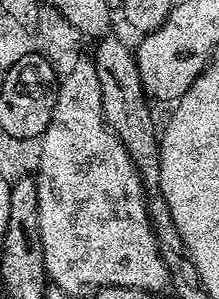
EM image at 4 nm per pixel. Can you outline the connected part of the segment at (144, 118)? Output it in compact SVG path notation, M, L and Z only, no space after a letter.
M105 37L97 45L95 64L99 75L99 89L103 95L105 121L115 131L123 147L131 155L146 186L153 187L161 180L161 155L159 152L159 125L153 122L145 86L141 83L138 58L117 37Z

